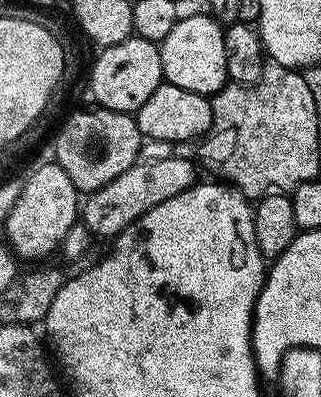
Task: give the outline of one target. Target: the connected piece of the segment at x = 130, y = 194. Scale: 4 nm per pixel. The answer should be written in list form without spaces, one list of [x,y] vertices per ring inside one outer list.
[[[167,154],[159,160],[144,160],[134,163],[124,170],[124,174],[120,174],[120,178],[112,178],[112,182],[85,197],[80,208],[80,220],[95,237],[113,238],[120,235],[148,210],[160,206],[160,202],[168,202],[168,198],[176,198],[176,194],[184,194],[184,190],[193,188],[196,183],[193,159]]]

